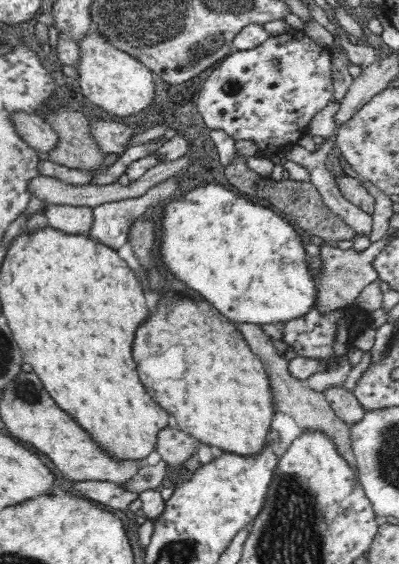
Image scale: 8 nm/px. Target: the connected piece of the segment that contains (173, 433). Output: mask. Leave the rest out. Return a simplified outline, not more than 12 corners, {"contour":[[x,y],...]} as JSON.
{"contour":[[173,423],[158,433],[155,449],[176,476],[174,489],[192,476],[184,463],[199,443]]}

